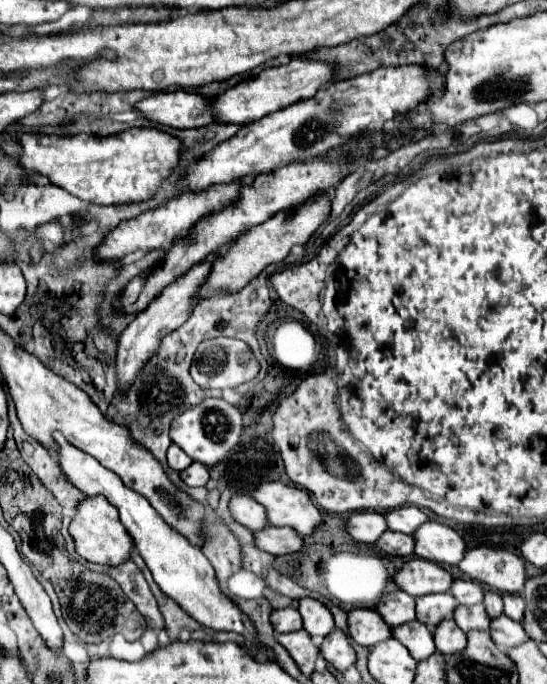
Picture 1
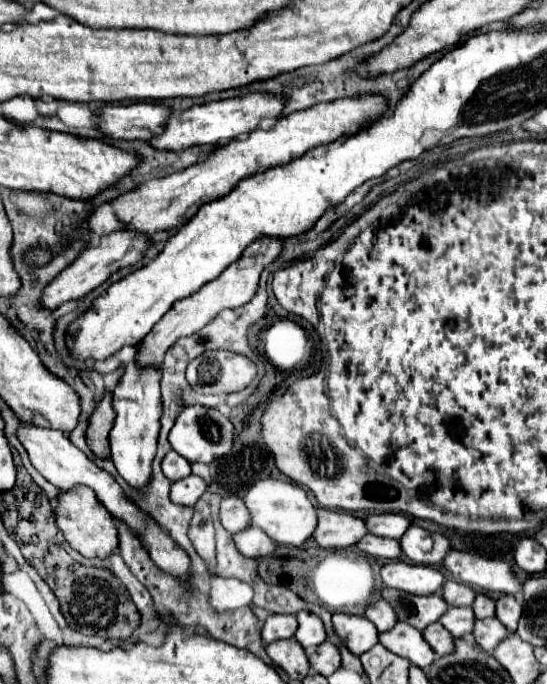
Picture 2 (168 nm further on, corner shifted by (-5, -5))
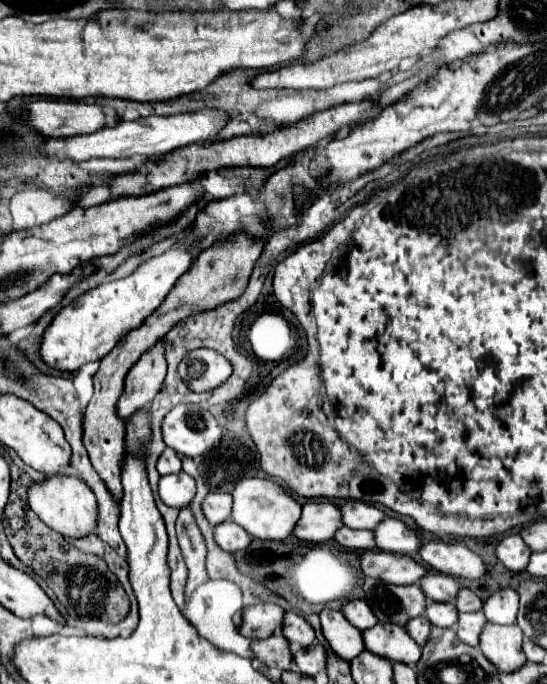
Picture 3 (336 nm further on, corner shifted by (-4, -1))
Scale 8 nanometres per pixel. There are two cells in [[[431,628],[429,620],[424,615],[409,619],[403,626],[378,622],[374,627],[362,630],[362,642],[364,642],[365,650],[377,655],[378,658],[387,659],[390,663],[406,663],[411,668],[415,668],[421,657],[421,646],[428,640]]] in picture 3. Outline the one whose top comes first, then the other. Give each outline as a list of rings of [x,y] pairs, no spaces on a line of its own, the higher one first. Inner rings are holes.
[[[418,615],[416,618],[409,619],[402,628],[407,631],[410,638],[413,638],[414,643],[421,647],[428,640],[432,626],[426,616]]]
[[[376,623],[374,627],[362,630],[365,650],[390,663],[406,663],[415,668],[421,657],[422,648],[400,625],[395,623]]]

